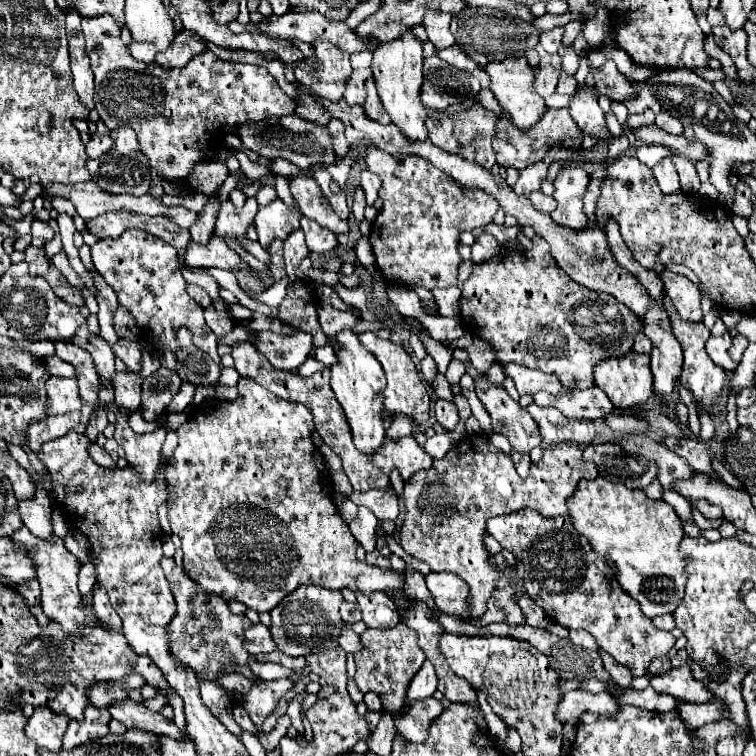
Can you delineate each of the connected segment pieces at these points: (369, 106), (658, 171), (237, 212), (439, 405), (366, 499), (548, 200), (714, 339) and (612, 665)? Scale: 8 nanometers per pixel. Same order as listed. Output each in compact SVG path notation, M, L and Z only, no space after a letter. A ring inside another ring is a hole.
M374 78L366 80L366 92L368 92L368 96L366 96L366 102L364 102L366 116L374 118L376 122L388 124L388 122L390 122L390 116L388 116L388 112L384 110L382 102L380 102L380 96L378 96L378 92L376 92L376 84L374 84Z
M672 158L662 160L658 166L654 166L654 176L660 184L660 190L668 196L668 194L678 194L680 192L680 184L678 184L678 172L674 168Z
M228 198L226 202L222 202L220 212L218 212L218 222L216 222L216 228L214 228L216 236L220 236L220 238L244 236L246 228L252 224L256 210L258 210L256 198L248 198L242 208L236 208L232 204L232 200Z
M438 398L434 404L434 412L436 412L436 420L446 428L446 430L454 430L454 426L458 424L460 416L458 416L458 408L454 406L454 402Z
M392 488L372 490L372 492L352 492L352 502L358 506L368 506L378 520L396 520L400 514L400 504Z
M534 192L534 196L530 196L530 200L536 210L546 212L546 214L550 214L556 208L556 200L552 196L544 196L542 192Z
M722 334L722 336L710 336L706 342L706 352L710 354L710 358L720 364L726 370L736 370L738 362L734 362L728 354L728 348L732 344L732 336L730 334Z
M600 650L600 654L602 654L604 668L610 672L610 676L612 676L618 684L622 684L622 686L630 686L630 682L632 682L632 674L630 674L630 670L628 670L626 666L622 666L620 662L616 662L610 654L606 654L606 652L602 652L602 650Z

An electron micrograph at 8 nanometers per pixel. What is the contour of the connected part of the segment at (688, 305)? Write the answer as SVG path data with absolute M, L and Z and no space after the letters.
M664 270L660 274L660 280L666 288L666 296L674 302L676 310L684 320L700 322L702 320L702 310L700 310L700 294L696 286L682 274L674 274L670 270Z

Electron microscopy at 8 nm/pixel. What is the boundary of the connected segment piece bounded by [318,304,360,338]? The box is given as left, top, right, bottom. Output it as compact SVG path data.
M320 304L318 316L320 316L318 320L320 320L320 324L322 324L322 330L324 330L324 334L326 334L328 338L332 338L338 330L342 330L342 326L344 326L344 328L354 328L354 326L360 322L360 318L356 318L354 314L350 314L350 312L340 312L340 310L332 308L330 304Z

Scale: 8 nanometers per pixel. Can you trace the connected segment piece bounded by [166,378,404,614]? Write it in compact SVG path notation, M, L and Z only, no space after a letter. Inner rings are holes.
M240 378L238 382L238 398L232 402L224 400L212 400L212 402L202 402L194 414L178 428L178 446L174 450L174 456L166 468L166 480L170 488L176 492L176 500L168 504L168 520L172 534L176 534L182 540L182 552L184 552L184 572L188 578L192 578L204 592L208 594L218 594L224 600L236 600L246 604L248 608L256 610L258 614L274 610L284 596L294 592L294 588L302 584L316 584L328 590L344 590L350 588L352 592L362 592L362 594L372 594L376 590L386 590L386 588L396 588L398 584L404 584L404 576L396 574L394 570L382 570L376 566L370 566L366 562L356 560L356 540L348 530L348 524L342 520L338 514L334 502L332 502L332 482L330 474L326 470L326 464L322 460L322 454L314 448L310 440L310 432L314 430L310 410L304 404L298 402L288 402L278 396L274 396L270 390L262 388L250 378Z

